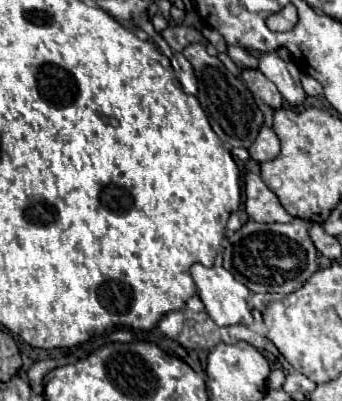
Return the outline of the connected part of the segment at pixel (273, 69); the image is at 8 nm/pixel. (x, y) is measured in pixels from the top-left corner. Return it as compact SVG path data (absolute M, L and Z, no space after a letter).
M268 52L260 58L260 72L278 86L282 98L290 106L300 106L306 100L306 92L300 84L300 70L296 64L280 60L276 52Z

